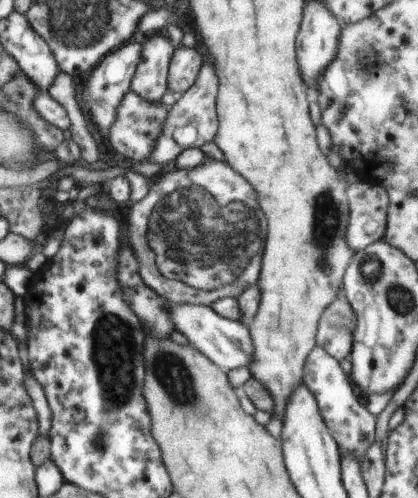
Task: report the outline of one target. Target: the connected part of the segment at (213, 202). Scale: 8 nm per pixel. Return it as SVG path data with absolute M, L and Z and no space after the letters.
M211 157L204 158L204 162L190 170L180 170L173 166L165 168L164 171L151 180L148 194L140 202L129 203L128 214L128 242L139 260L139 272L147 286L155 290L166 301L174 304L195 304L211 306L213 302L224 297L238 298L247 290L259 282L260 268L264 250L267 248L267 236L264 236L264 224L260 224L260 210L258 193L255 187L240 173L227 163L227 161L214 160Z

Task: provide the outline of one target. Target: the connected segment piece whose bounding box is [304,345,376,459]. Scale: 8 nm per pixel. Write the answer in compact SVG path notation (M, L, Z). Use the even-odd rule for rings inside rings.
M316 345L306 362L304 384L315 394L323 420L327 423L331 435L338 441L340 450L355 453L362 459L366 451L374 444L376 418L374 418L374 415L366 410L366 406L362 406L360 400L354 396L352 382L350 382L350 378L342 372L338 360L330 356L323 348Z

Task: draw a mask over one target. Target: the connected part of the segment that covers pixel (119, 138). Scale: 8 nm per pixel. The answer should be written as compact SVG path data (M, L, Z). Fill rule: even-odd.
M134 91L128 92L120 103L119 114L116 115L116 122L112 124L106 138L110 146L120 152L122 156L130 158L133 163L148 162L152 152L155 151L159 136L163 134L164 123L167 122L168 111L161 103L148 102Z

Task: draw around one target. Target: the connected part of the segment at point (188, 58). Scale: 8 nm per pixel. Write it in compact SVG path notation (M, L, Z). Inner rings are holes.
M180 46L172 59L171 75L168 76L169 92L179 96L188 91L198 79L198 70L202 64L200 54L188 46Z

